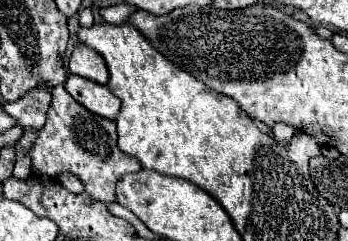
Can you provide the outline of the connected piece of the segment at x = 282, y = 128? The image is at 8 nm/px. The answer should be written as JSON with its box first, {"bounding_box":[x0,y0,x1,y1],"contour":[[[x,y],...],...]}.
{"bounding_box":[273,123,295,141],"contour":[[[275,123],[275,125],[273,125],[273,133],[275,133],[275,137],[281,139],[281,141],[289,141],[289,139],[295,135],[293,127],[289,127],[287,123]]]}

